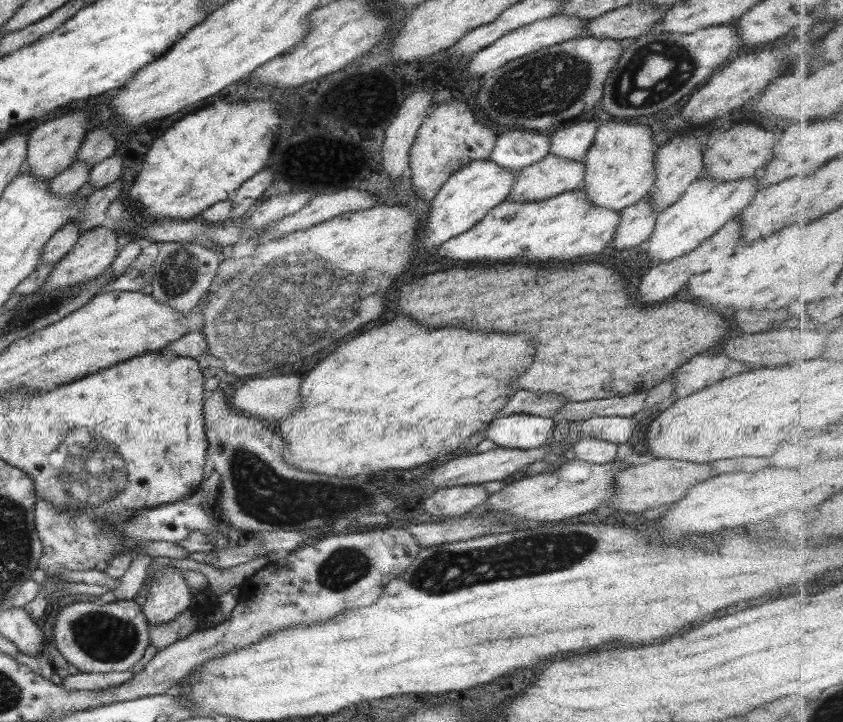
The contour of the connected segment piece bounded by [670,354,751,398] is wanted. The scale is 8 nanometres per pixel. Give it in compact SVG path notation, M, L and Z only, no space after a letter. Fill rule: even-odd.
M723 354L710 357L693 355L670 375L670 381L674 385L672 395L681 398L705 388L712 382L747 372L750 369L749 365L727 358Z

